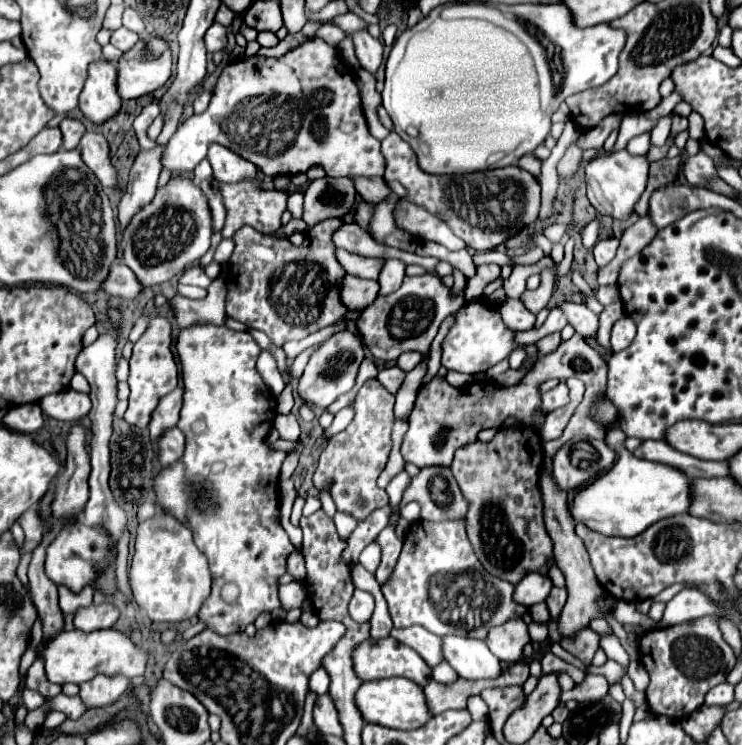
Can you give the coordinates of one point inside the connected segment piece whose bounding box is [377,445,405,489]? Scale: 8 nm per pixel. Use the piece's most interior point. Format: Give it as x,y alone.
396,464

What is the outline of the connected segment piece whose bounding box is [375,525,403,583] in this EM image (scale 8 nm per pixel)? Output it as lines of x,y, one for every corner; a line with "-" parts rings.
387,525
375,539
379,545
381,545
381,551
383,551
383,557
381,557
381,563
375,571
375,577
379,583
385,583
385,579
389,579
389,575
393,573
393,567
397,563
397,557
401,553
401,541
397,537
395,527
393,525

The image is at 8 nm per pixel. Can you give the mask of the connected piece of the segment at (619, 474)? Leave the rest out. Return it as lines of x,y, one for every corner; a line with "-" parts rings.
621,429
607,431
605,441
617,451
619,459
605,475
601,475
601,479
579,489
569,509
575,521
585,523
597,533
635,537
661,519
687,513
693,503
693,479
673,465
633,457
625,447
625,439
627,435

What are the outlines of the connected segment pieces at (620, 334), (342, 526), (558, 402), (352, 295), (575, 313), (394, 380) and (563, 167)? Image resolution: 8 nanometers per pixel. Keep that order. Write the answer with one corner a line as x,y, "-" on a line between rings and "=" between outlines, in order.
625,315
611,329
611,347
617,353
625,349
633,339
635,339
635,323
633,319
629,319
629,315
=
335,515
335,527
337,527
337,531
339,531
339,535
341,535
341,539
349,539
349,535
355,531
355,527
357,527
357,521
353,519
353,517
349,517
349,515
=
559,383
555,389
547,391
541,395
541,407
545,413
549,411
555,411
559,407
565,407
569,403
569,393
567,393
567,385
565,383
=
345,275
343,283
341,283
341,303
349,309
349,311
363,311
369,303
375,301
379,293
379,283
373,279
363,279
357,275
=
561,301
557,305
557,309
561,309
569,321
569,325
575,327
575,331
583,337
595,337
597,331
597,315
591,313
585,305
581,303
573,303
573,301
=
393,365
393,367
387,367
387,369
379,371
377,379
383,383
383,387
385,387
387,391
391,391
391,393
395,395
395,393
401,389
401,385
403,385
403,379
405,379
405,371
403,371
401,367
=
571,145
571,147
567,149
567,153
565,153
565,157
563,157
563,159
559,161
559,165
557,165
559,179
561,179
561,181
571,179
571,177
577,173
577,169
579,169
579,161
581,161
581,149
579,149
577,145

